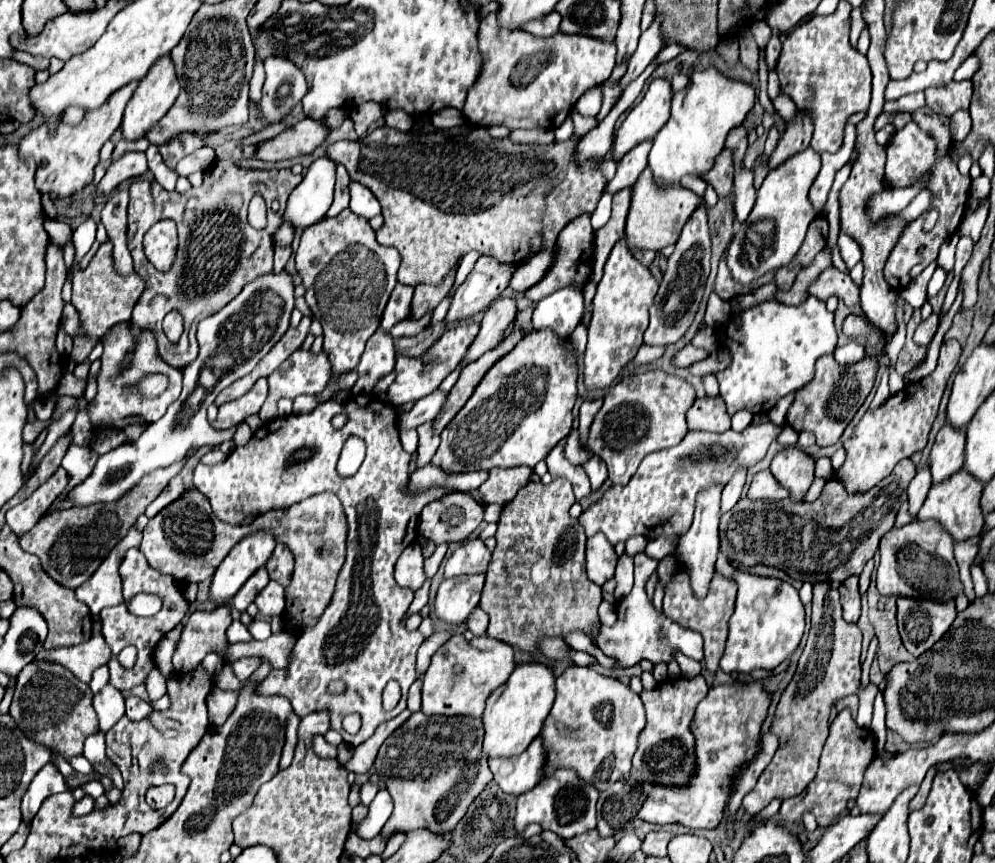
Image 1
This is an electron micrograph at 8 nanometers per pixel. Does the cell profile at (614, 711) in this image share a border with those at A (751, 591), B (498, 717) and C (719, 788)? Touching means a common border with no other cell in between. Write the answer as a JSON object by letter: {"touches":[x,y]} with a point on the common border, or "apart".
{"A":"apart","B":{"touches":[552,705]},"C":{"touches":[612,784]}}

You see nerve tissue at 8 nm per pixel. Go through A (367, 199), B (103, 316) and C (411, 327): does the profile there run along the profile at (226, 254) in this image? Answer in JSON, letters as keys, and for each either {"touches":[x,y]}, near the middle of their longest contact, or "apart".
{"A":"apart","B":{"touches":[140,295]},"C":"apart"}

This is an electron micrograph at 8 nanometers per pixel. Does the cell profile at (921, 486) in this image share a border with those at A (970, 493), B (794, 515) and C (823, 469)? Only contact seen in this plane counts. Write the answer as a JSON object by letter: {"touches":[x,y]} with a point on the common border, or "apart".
{"A":{"touches":[924,500]},"B":{"touches":[908,485]},"C":"apart"}

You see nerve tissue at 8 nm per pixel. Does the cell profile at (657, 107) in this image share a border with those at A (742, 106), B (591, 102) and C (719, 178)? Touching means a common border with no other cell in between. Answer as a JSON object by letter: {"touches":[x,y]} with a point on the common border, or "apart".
{"A":{"touches":[668,117]},"B":"apart","C":"apart"}

